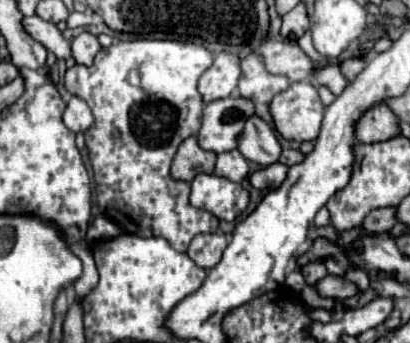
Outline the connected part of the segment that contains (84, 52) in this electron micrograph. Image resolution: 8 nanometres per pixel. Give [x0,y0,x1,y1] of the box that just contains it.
[72,33,100,65]

